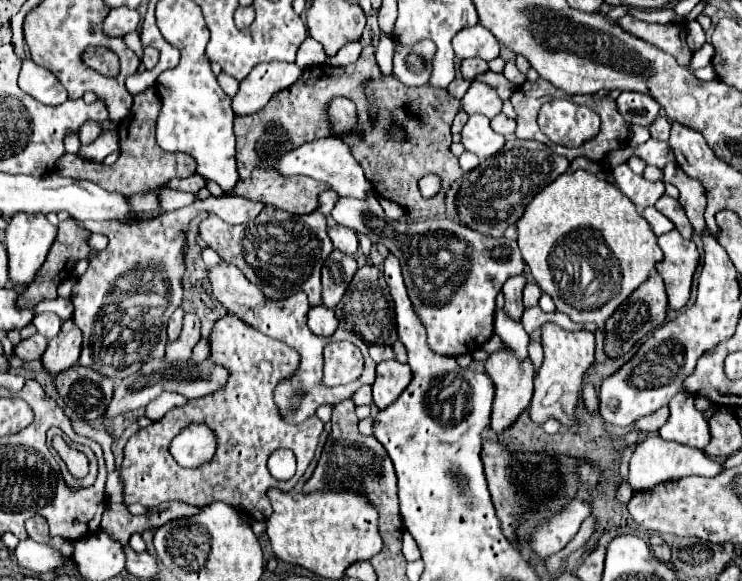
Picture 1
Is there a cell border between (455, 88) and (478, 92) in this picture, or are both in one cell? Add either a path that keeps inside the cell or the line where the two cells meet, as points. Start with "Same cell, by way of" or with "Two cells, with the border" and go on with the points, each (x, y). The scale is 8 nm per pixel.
Two cells, with the border (461, 102), (463, 100), (463, 97), (465, 96), (465, 93), (467, 92), (467, 89), (469, 89), (473, 81)

